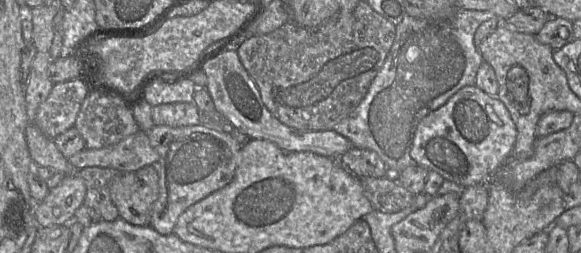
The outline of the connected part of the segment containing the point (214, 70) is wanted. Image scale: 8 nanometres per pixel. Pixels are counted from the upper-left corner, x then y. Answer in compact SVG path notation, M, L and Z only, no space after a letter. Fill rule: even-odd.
M226 50L209 60L203 70L207 76L206 90L214 102L215 110L248 138L271 141L286 152L313 152L331 158L338 158L354 148L346 137L333 130L299 131L275 118L264 105L259 89L242 65L237 51Z

